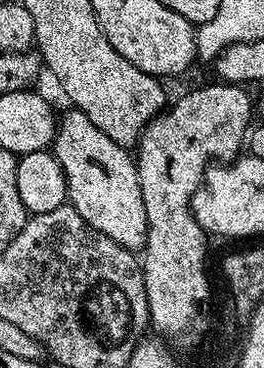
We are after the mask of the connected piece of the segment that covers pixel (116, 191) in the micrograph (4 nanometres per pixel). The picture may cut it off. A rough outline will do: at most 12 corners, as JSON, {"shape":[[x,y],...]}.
{"shape":[[70,109],[52,150],[92,229],[141,252],[135,156]]}

